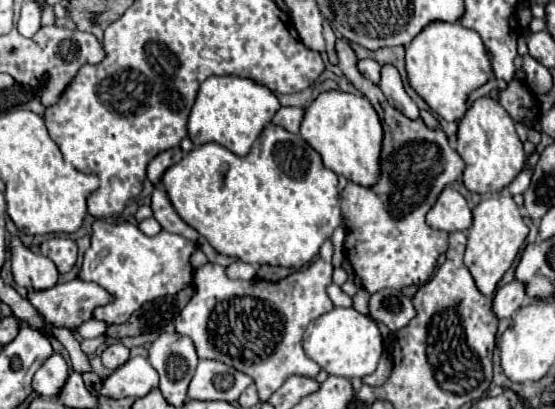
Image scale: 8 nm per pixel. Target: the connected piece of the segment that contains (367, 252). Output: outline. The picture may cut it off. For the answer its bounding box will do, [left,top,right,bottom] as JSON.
[336,40,464,294]

